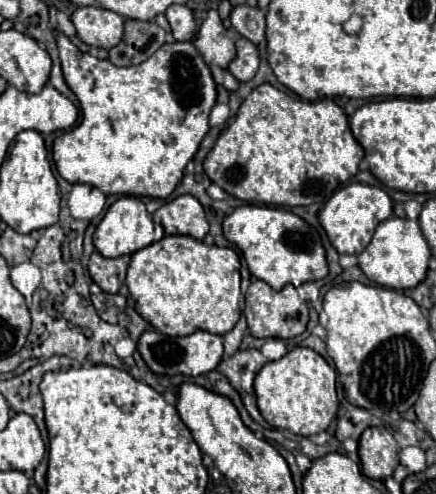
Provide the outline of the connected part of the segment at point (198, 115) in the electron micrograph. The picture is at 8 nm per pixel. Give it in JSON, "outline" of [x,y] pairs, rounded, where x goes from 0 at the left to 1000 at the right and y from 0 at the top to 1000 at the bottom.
{"outline":[[[128,67],[128,83],[147,164],[188,217],[183,253],[124,281],[119,322],[133,350],[156,370],[202,370],[243,395],[381,403],[413,370],[427,330],[445,318],[459,285],[482,261],[477,233],[495,209],[495,172],[477,132],[463,123],[463,111],[440,87],[376,87],[330,128],[307,136],[266,136],[248,119],[229,121],[188,107],[151,71]]]}

